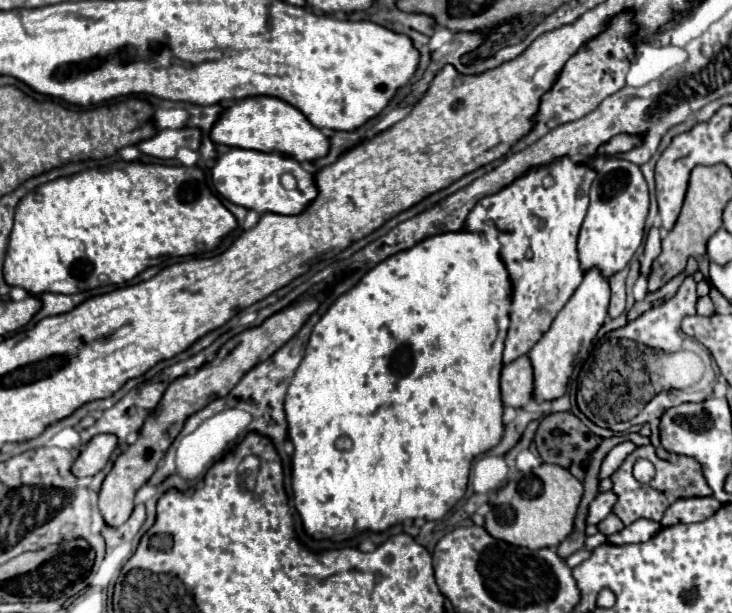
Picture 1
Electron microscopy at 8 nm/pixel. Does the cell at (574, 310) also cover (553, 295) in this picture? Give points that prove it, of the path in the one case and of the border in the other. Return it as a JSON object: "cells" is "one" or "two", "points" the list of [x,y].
{"cells":"two","points":[[528,355],[528,352],[538,343],[538,340],[550,329],[558,312],[562,310],[566,302],[576,291],[576,288],[582,283],[585,273]]}

